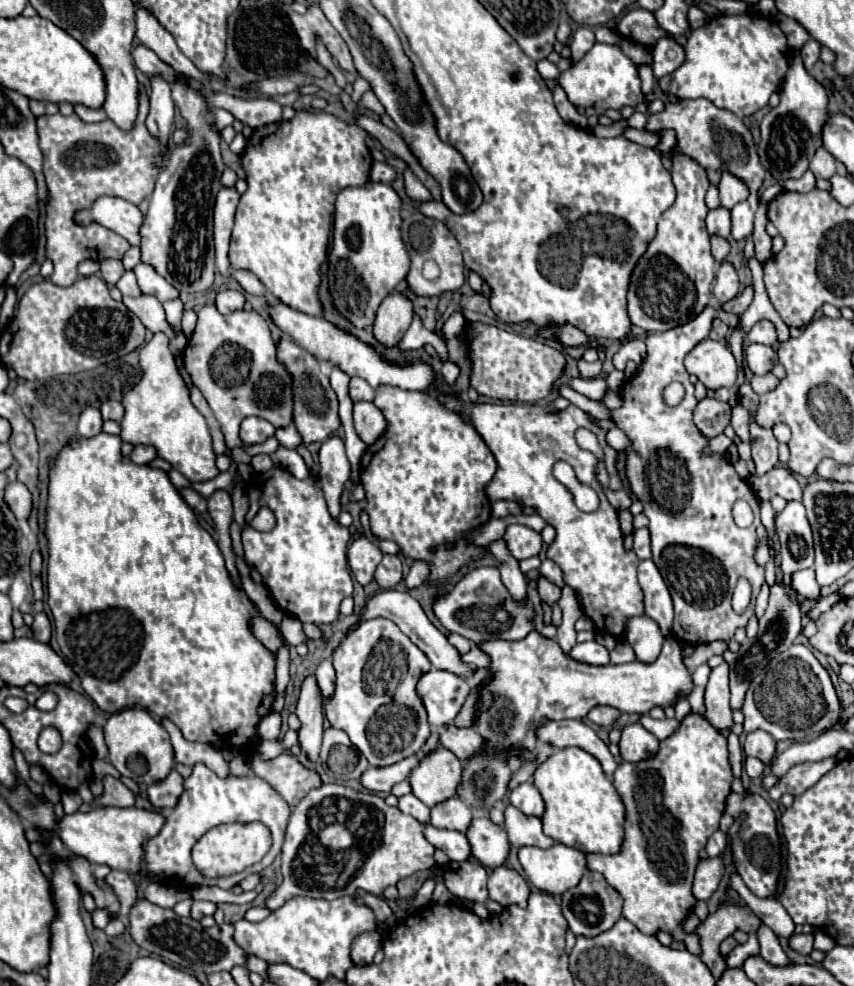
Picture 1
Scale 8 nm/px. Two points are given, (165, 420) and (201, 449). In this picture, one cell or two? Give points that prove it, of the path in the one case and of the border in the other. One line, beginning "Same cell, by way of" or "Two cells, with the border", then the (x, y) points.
Same cell, by way of (191, 432)

